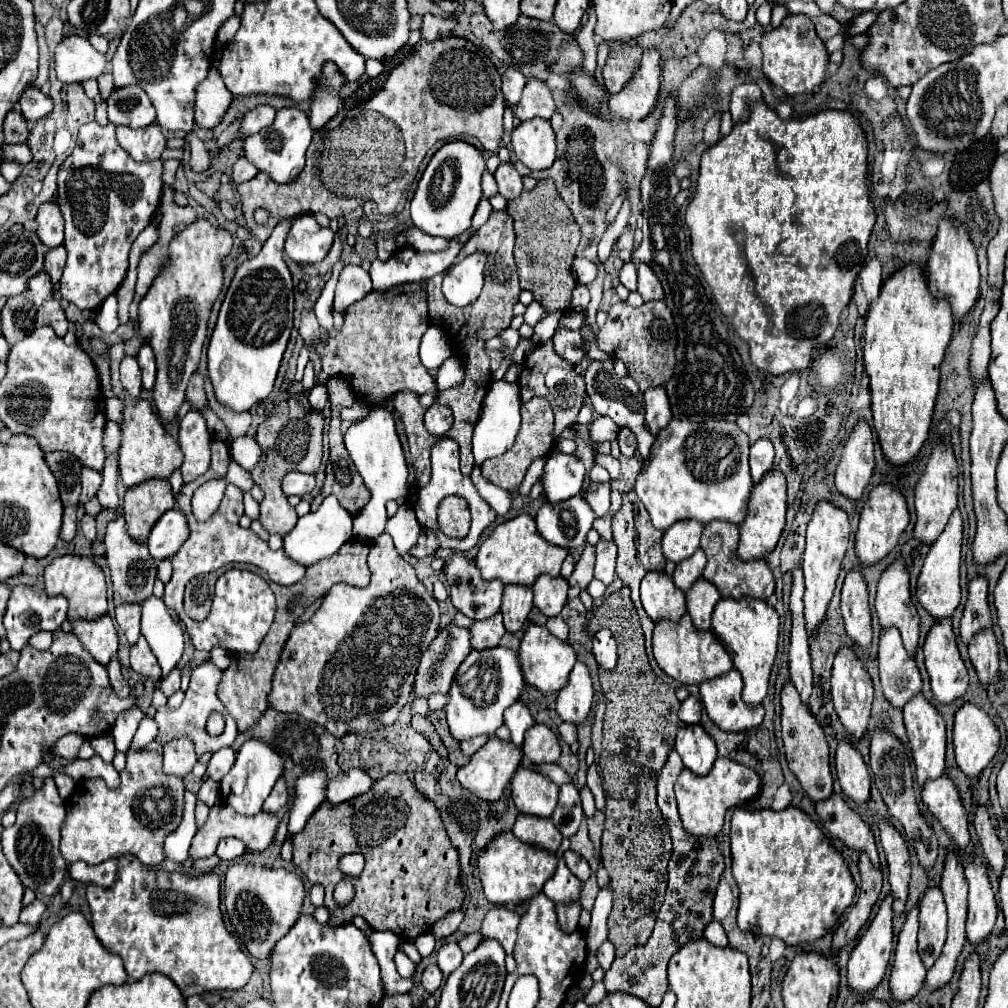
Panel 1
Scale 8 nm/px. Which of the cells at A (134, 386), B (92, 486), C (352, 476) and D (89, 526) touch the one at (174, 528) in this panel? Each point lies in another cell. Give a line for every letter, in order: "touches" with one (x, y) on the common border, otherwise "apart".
A: apart
B: apart
C: apart
D: apart

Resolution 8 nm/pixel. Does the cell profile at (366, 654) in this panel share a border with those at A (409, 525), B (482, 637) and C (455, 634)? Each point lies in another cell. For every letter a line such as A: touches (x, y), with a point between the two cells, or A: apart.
A: touches (393, 543)
B: apart
C: touches (421, 658)

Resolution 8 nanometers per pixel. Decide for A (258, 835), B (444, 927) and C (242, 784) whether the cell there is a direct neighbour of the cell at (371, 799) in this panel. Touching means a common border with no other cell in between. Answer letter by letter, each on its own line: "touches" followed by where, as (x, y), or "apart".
A: apart
B: touches (443, 916)
C: apart

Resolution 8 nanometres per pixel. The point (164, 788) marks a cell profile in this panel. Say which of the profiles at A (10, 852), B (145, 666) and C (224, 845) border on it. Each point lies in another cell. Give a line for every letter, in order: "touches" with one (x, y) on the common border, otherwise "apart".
A: touches (61, 834)
B: apart
C: apart

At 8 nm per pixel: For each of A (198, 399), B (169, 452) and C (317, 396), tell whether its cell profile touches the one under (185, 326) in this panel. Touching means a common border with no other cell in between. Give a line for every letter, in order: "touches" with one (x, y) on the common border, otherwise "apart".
A: touches (187, 384)
B: touches (158, 417)
C: apart

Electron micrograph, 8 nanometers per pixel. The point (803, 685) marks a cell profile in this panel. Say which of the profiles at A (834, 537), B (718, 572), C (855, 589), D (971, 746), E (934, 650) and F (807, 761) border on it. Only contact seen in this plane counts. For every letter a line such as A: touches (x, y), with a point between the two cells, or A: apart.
A: touches (803, 601)
B: apart
C: apart
D: apart
E: apart
F: touches (798, 692)

